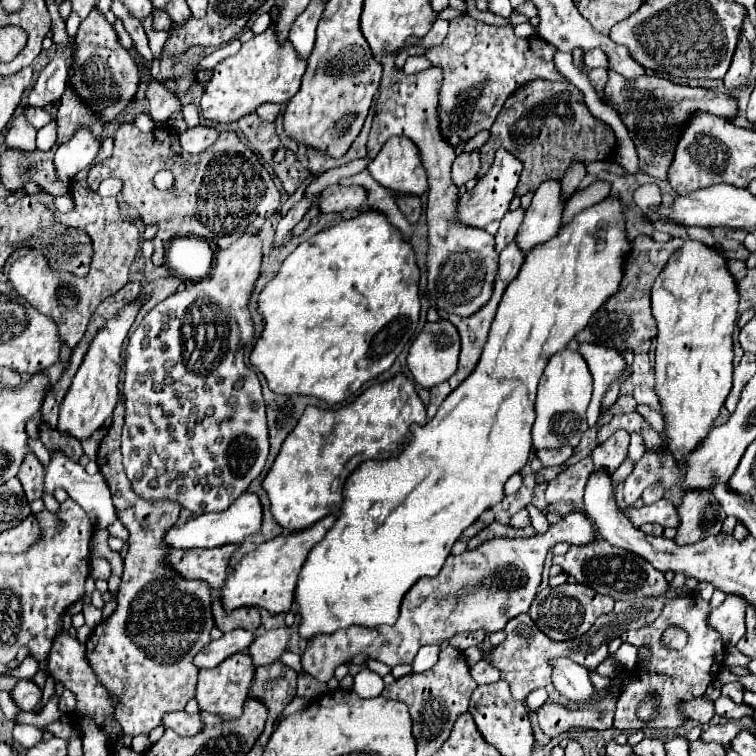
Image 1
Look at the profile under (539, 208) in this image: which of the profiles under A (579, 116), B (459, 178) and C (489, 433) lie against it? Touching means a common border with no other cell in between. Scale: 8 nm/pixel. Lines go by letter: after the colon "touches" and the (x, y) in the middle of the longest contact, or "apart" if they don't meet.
A: touches (544, 182)
B: apart
C: touches (544, 242)

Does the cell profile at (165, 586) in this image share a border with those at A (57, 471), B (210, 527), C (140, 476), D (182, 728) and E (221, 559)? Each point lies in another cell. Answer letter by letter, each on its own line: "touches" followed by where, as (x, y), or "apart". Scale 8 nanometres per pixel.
A: touches (110, 494)
B: touches (162, 538)
C: touches (125, 471)
D: touches (168, 713)
E: touches (186, 578)

